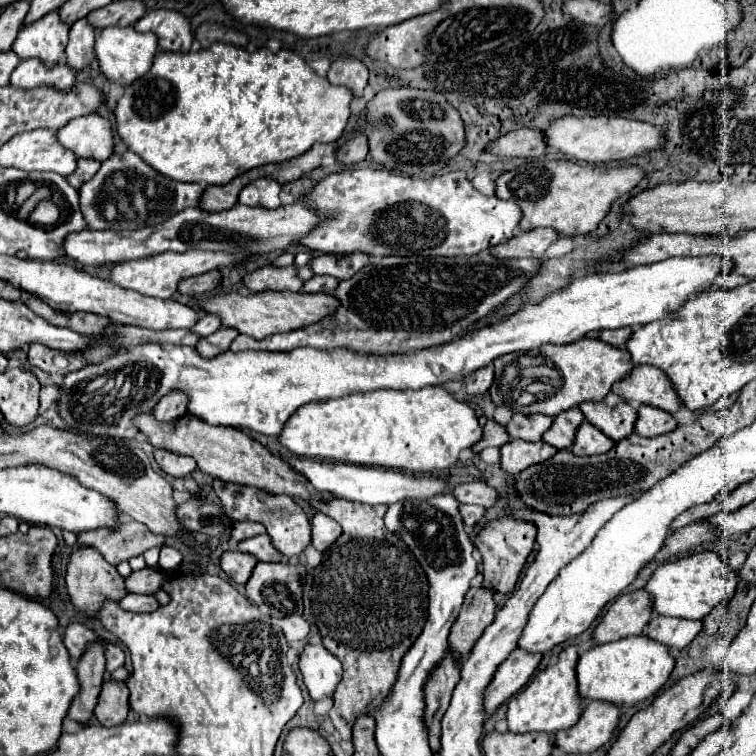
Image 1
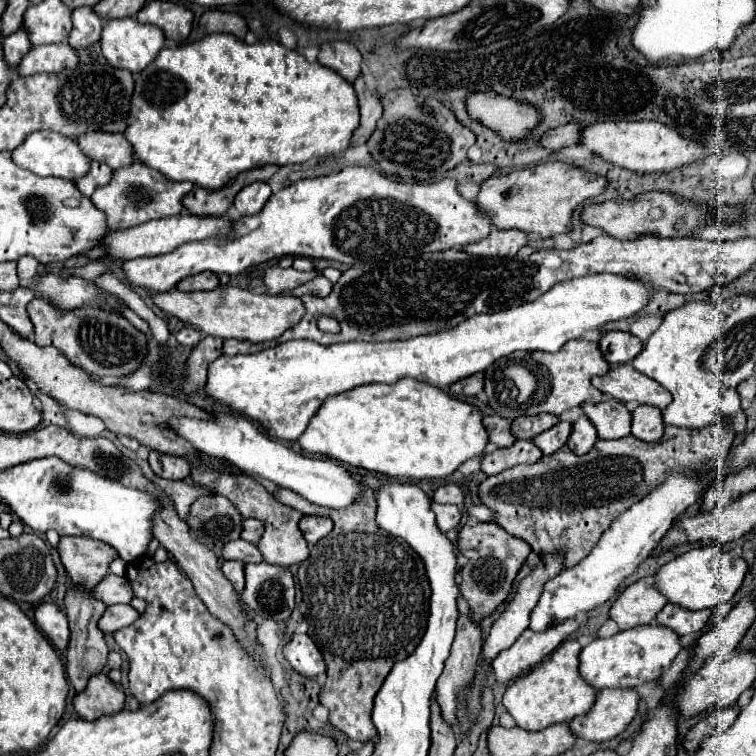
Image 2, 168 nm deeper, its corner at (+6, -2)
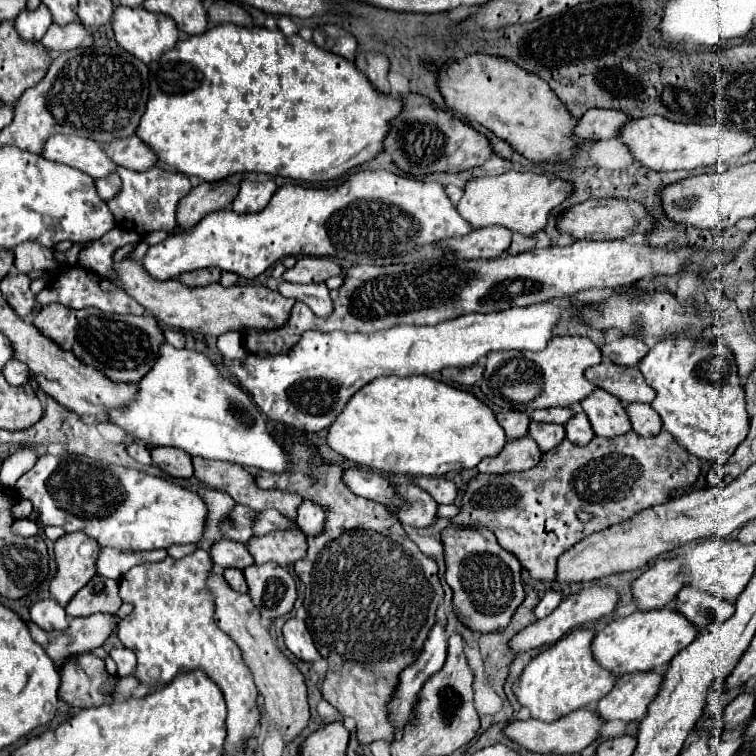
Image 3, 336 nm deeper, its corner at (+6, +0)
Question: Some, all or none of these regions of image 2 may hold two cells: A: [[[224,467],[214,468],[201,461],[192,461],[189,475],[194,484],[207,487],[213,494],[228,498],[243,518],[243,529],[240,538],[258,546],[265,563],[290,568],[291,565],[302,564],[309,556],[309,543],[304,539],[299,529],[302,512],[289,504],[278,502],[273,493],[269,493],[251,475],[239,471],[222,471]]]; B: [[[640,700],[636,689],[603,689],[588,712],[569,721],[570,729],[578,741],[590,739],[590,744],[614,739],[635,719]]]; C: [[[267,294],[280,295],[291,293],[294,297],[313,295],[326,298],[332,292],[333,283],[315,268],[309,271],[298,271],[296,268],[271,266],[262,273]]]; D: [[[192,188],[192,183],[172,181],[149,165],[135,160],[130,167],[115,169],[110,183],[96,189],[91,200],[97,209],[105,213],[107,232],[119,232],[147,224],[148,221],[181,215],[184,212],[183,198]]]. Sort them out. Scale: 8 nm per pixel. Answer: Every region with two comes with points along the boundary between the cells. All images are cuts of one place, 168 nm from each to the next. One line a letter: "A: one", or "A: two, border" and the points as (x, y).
A: two, border (243, 519), (246, 517), (258, 518), (264, 524), (264, 530), (257, 544)
B: one
C: two, border (319, 273), (304, 282), (289, 292)
D: one

